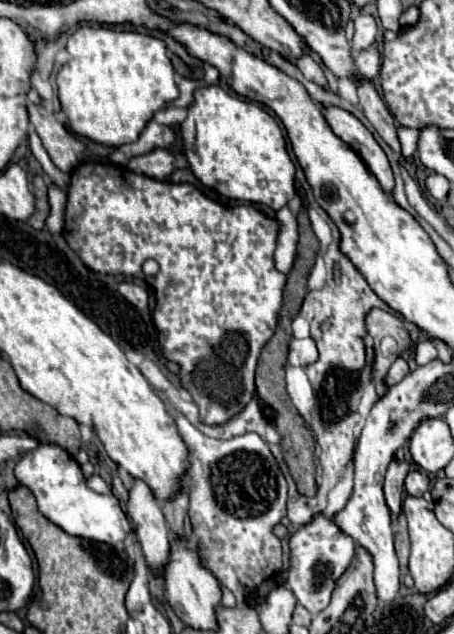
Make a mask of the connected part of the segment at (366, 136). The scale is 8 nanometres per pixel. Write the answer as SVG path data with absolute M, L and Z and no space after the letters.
M324 106L324 118L332 132L360 154L370 172L378 178L384 192L390 194L394 188L394 176L388 158L380 144L374 140L372 132L354 114L338 106Z

